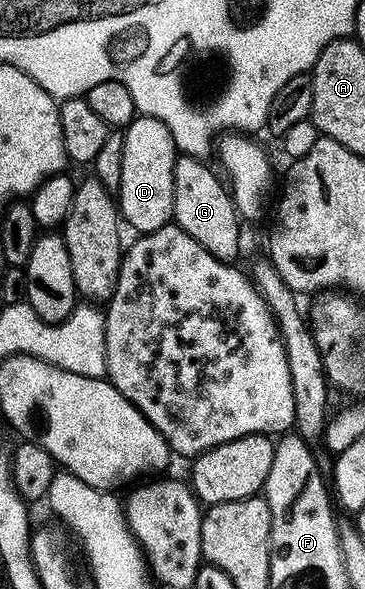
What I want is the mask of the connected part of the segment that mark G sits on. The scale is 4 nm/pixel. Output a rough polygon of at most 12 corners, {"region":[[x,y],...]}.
{"region":[[175,160],[173,223],[234,262],[240,215],[223,177]]}

